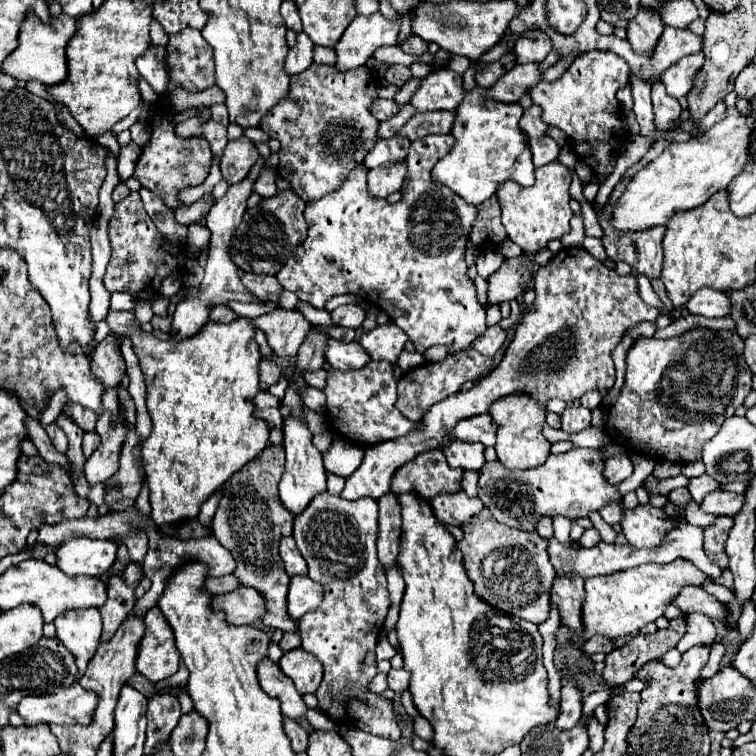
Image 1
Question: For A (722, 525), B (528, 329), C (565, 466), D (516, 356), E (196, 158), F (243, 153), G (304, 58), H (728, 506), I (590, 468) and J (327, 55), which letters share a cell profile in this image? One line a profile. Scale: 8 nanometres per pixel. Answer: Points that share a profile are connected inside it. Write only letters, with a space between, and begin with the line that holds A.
A
B D
C I
E
F
G
H
J

